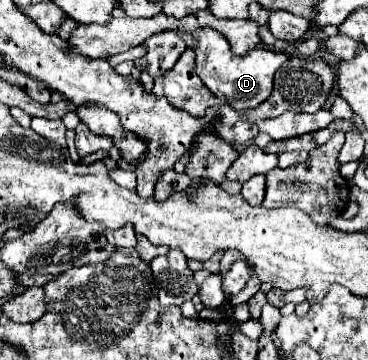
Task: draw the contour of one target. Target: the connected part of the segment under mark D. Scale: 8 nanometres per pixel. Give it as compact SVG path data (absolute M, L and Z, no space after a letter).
M202 28L194 32L194 36L200 42L198 48L194 50L198 76L216 98L230 102L234 110L250 110L266 102L266 98L270 98L274 90L276 70L280 70L290 58L286 52L276 52L260 46L256 50L250 50L246 56L236 56L230 50L226 38L210 28Z

